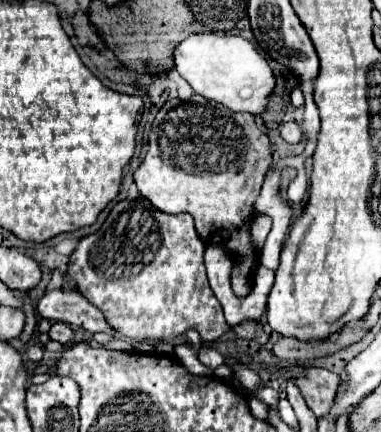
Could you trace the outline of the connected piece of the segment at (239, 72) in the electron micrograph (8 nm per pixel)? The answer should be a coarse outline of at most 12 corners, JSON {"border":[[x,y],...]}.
{"border":[[191,35],[175,69],[197,95],[261,115],[275,87],[243,37]]}

